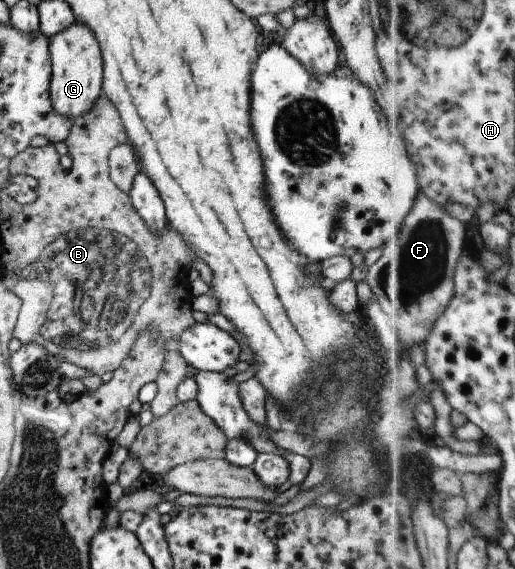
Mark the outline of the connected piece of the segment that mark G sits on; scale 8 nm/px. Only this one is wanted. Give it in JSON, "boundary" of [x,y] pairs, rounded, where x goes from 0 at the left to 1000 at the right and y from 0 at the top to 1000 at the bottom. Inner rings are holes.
{"boundary":[[[146,35],[93,65],[93,79],[99,125],[93,163],[99,190],[128,207],[146,207],[171,195],[196,165],[198,102],[192,98],[192,81],[177,53]]]}

